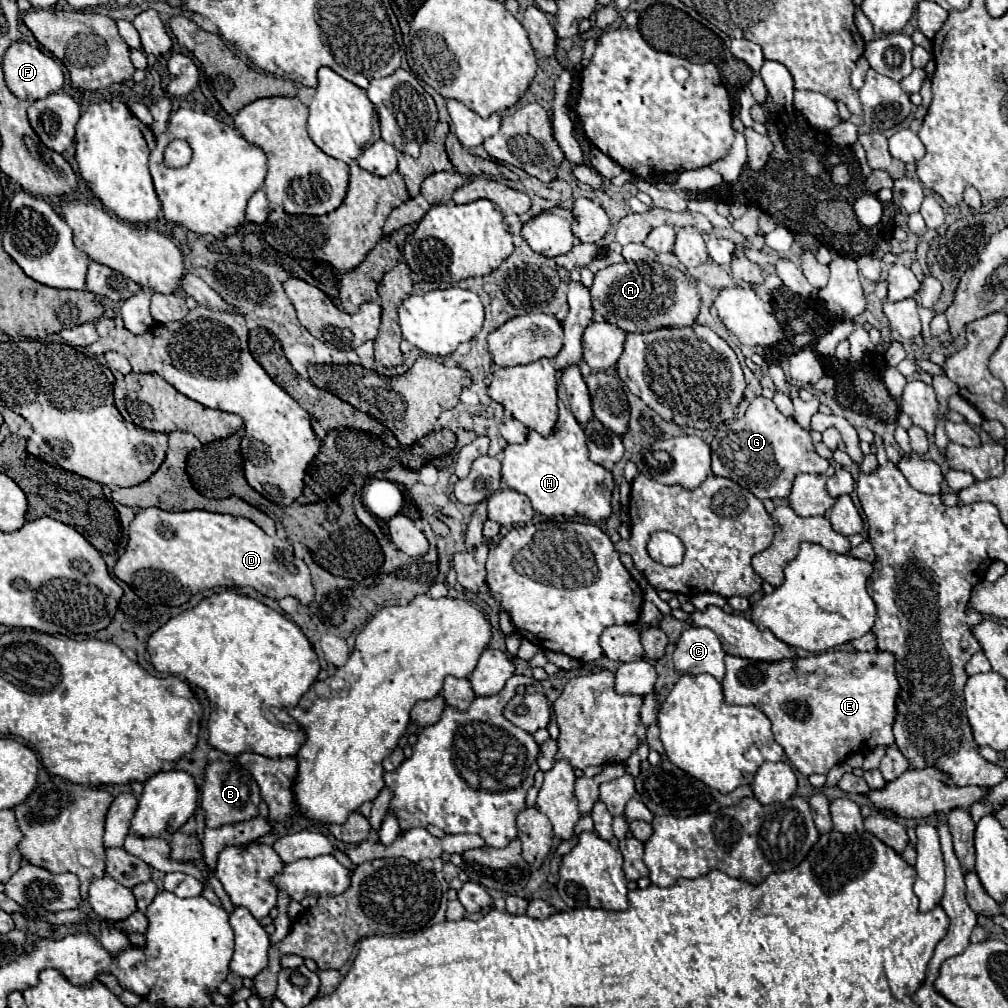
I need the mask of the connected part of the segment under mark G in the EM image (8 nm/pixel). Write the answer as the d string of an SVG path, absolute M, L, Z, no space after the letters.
M756 397L746 415L734 425L718 429L712 447L712 473L732 479L740 487L748 489L760 501L786 499L790 485L798 473L826 473L828 461L822 459L810 441L810 433L804 431L794 419L784 417L774 401Z

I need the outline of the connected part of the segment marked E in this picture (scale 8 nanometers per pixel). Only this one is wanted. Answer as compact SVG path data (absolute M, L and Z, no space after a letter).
M834 651L796 661L786 659L780 663L752 663L742 657L726 655L726 677L722 681L724 701L728 705L752 703L758 707L772 721L774 739L784 749L790 765L802 775L826 775L834 765L842 763L848 753L854 753L854 749L864 749L864 743L868 743L864 731L892 731L892 721L896 717L896 697L900 693L892 661L892 653L880 651Z

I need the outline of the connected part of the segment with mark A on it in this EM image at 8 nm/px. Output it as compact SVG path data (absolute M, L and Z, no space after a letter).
M660 263L610 265L596 273L590 295L594 311L626 333L650 333L660 327L690 327L696 323L700 307L700 295L692 279L682 271Z

